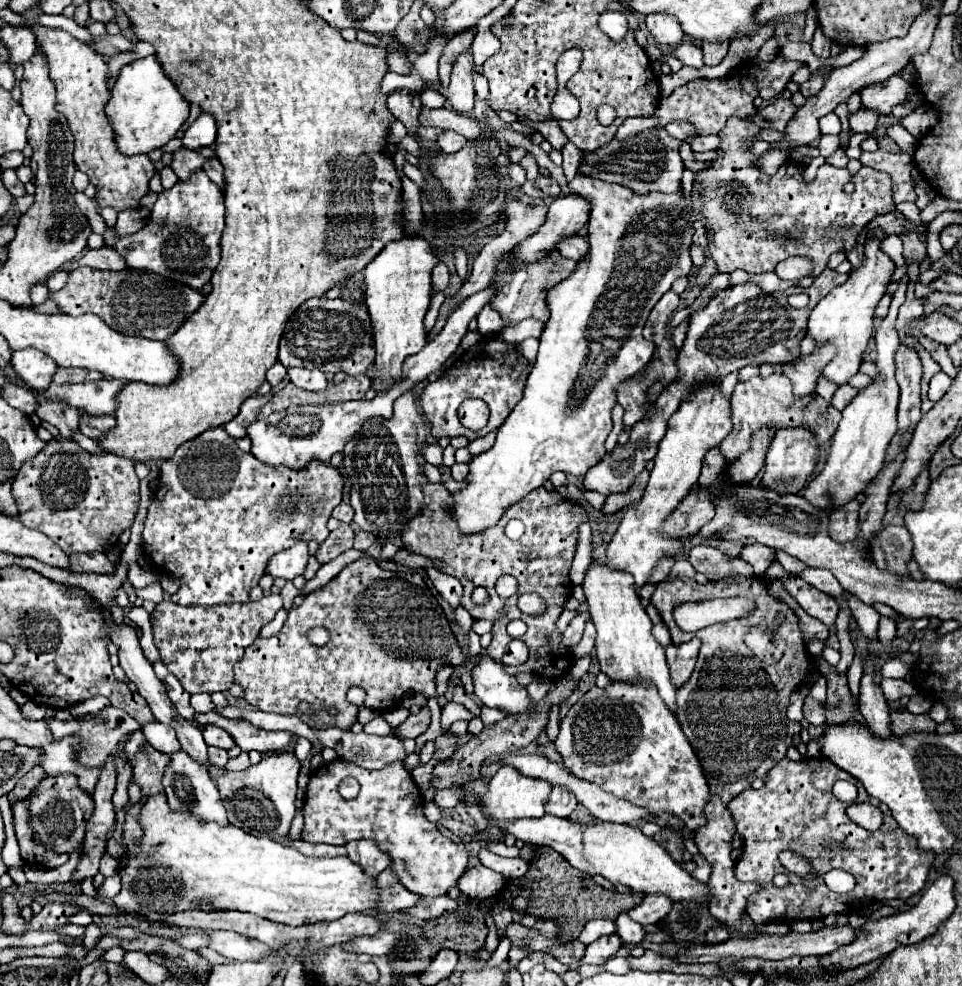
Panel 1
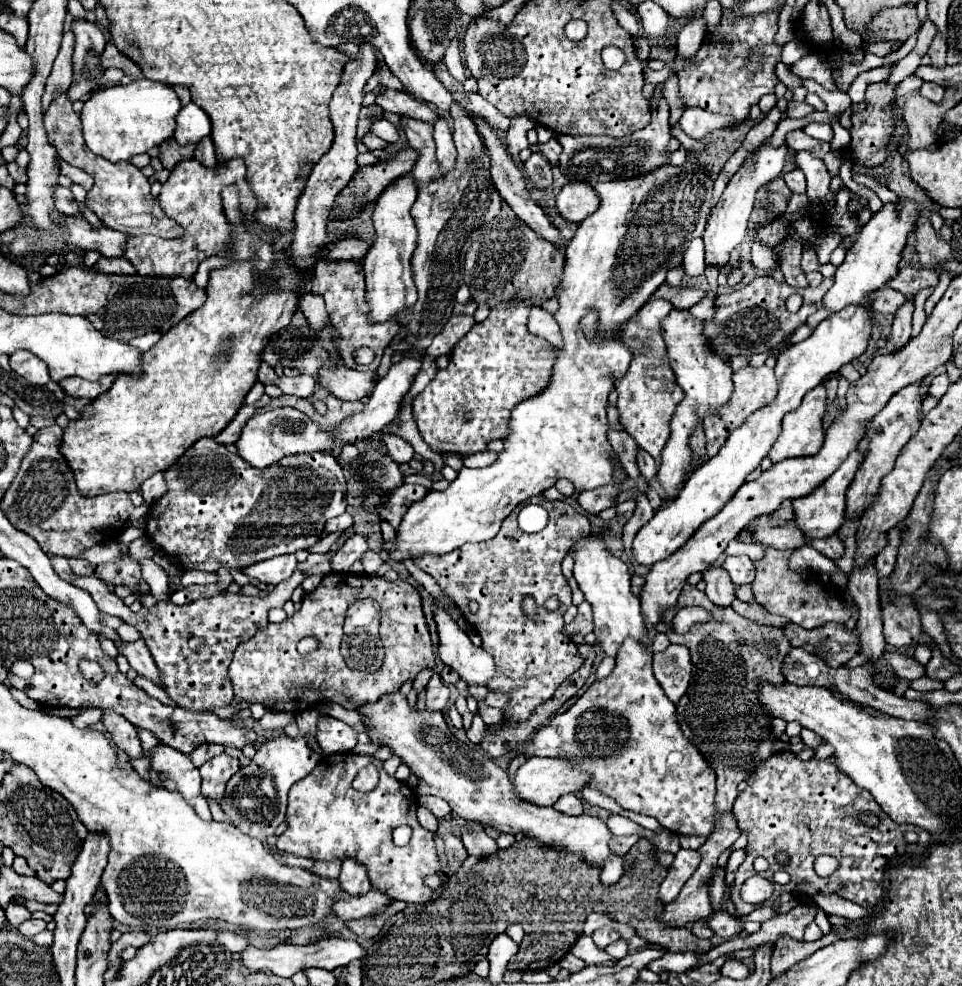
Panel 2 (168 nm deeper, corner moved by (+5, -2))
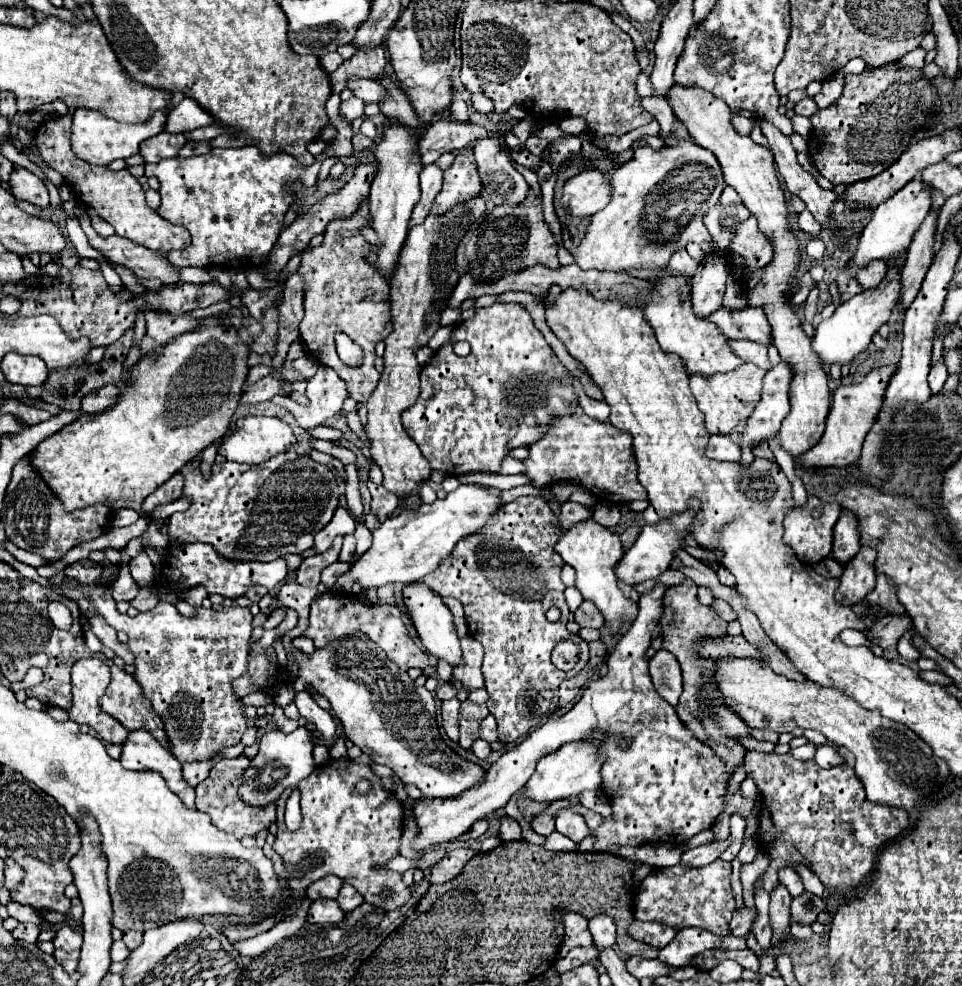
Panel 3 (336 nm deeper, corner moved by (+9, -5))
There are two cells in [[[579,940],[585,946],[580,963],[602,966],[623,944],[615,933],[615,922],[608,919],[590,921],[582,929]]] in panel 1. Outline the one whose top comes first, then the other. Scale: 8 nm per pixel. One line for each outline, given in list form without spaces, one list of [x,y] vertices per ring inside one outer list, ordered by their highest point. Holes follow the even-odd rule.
[[[596,919],[590,921],[582,929],[579,940],[584,946],[588,946],[602,935],[612,935],[615,933],[615,922],[608,919]]]
[[[617,933],[602,935],[602,937],[596,939],[594,943],[585,946],[585,954],[582,956],[580,963],[602,966],[610,957],[613,957],[614,953],[622,946],[620,936],[618,936]]]

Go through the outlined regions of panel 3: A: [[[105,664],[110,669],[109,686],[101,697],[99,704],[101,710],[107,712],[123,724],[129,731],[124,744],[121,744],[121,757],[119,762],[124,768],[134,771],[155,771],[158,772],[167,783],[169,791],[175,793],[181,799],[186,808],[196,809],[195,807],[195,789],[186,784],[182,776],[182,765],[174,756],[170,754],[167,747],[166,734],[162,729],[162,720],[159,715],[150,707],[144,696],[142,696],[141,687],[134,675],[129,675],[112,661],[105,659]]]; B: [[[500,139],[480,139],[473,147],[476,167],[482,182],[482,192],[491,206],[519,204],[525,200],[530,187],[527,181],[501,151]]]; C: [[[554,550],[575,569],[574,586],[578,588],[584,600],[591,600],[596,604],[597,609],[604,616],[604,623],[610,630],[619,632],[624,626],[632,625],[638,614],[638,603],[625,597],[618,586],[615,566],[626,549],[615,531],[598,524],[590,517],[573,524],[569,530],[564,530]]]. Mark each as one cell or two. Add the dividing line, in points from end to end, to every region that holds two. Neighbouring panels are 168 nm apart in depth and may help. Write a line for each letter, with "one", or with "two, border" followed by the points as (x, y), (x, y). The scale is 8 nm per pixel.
A: two, border (129, 731), (138, 727), (146, 729), (162, 745), (166, 746)
B: one
C: one

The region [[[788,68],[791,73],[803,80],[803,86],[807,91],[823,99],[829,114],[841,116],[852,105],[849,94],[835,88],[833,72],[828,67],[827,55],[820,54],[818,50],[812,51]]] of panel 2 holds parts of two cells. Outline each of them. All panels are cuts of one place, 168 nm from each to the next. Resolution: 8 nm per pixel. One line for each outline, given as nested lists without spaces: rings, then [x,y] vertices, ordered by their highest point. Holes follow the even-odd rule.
[[[812,51],[801,57],[799,61],[790,65],[789,70],[802,80],[811,79],[825,89],[836,91],[832,69],[828,67],[827,55]]]
[[[811,79],[803,80],[802,83],[807,91],[811,91],[823,99],[825,105],[827,106],[826,111],[828,111],[831,115],[841,116],[841,114],[844,113],[850,105],[852,105],[848,93],[843,93],[843,91],[839,90],[831,91],[825,89],[825,87],[819,85],[816,81],[812,81]]]

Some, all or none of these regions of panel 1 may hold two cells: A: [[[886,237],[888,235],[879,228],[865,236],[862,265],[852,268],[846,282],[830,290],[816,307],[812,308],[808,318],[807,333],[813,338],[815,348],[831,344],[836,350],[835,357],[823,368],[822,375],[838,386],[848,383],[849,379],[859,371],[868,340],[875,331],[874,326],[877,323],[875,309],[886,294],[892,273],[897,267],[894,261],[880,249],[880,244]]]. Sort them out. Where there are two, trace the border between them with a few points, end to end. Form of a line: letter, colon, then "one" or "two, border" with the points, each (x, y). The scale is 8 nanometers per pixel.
A: one

